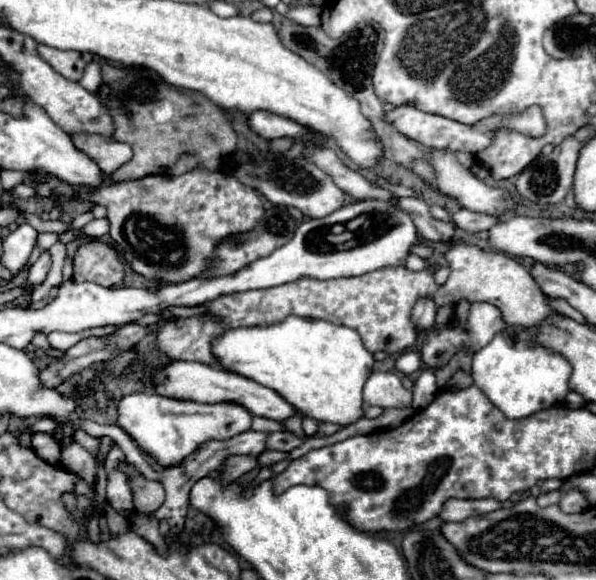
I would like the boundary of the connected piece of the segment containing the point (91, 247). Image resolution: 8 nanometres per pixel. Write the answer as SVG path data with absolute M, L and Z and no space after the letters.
M90 239L82 243L74 255L74 275L76 283L92 281L102 287L120 287L128 271L126 259L114 247L100 239Z

